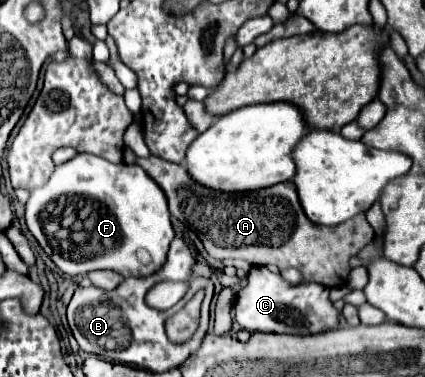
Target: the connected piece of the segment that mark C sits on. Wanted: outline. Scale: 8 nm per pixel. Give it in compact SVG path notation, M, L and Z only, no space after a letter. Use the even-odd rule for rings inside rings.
M255 266L247 274L247 284L243 286L235 302L235 322L249 332L281 332L311 336L333 330L339 326L341 312L329 300L329 288L319 284L299 284L291 286L281 276L269 274L263 266Z

